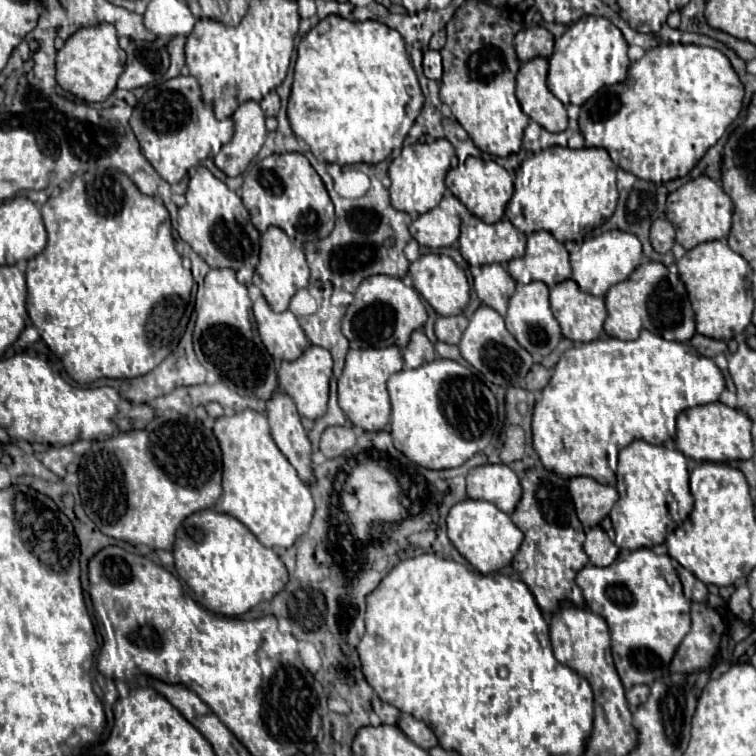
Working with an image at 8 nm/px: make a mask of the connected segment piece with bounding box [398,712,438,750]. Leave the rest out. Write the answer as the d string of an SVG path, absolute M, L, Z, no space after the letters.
M400 714L400 720L398 720L398 728L416 744L420 746L422 750L430 750L434 746L438 746L438 738L436 734L430 730L430 726L426 726L424 722L416 720L414 716L410 714Z

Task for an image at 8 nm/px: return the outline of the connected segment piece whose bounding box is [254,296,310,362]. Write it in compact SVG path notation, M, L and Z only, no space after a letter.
M264 296L254 302L254 316L260 338L274 358L292 362L310 346L298 318L290 310L274 312Z

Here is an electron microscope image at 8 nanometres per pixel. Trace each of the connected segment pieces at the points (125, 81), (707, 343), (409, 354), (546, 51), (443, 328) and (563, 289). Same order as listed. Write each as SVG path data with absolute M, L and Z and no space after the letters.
M128 58L124 72L118 78L118 88L124 90L134 90L138 86L148 86L156 81L154 72L144 65L136 58Z
M694 334L692 338L692 346L706 358L714 358L716 354L724 352L726 350L726 344L720 342L720 340L714 340L714 338L706 338L702 334Z
M416 330L410 336L410 342L402 350L402 356L404 356L406 368L418 368L424 362L430 362L430 360L436 358L434 356L434 346L432 346L432 342L426 338L426 334L422 330Z
M532 26L532 28L524 28L516 34L514 46L516 46L516 54L522 62L528 62L536 56L548 58L554 48L554 36L542 26Z
M462 314L448 316L448 318L438 318L436 324L434 324L436 338L440 342L446 342L446 344L458 344L466 326L468 326L468 320Z
M566 280L550 290L550 306L564 338L590 342L600 336L606 320L604 298L580 290L574 280Z

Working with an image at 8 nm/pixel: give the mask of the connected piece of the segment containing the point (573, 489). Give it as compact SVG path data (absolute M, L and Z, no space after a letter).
M589 477L572 478L568 482L568 491L584 528L598 526L618 500L618 490L614 486L604 486Z

